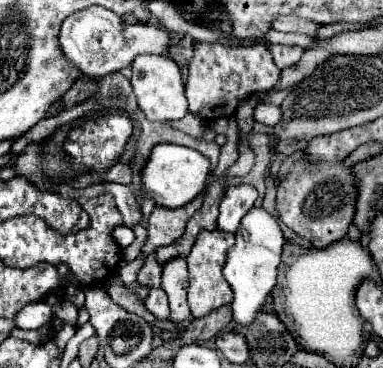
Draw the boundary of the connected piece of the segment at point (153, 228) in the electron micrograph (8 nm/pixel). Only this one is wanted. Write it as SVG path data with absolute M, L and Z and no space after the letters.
M206 189L194 201L190 201L190 205L184 205L178 209L154 207L148 221L148 241L142 247L142 253L154 253L154 249L162 245L170 245L178 237L182 237L186 221L200 209L204 195L206 195Z

